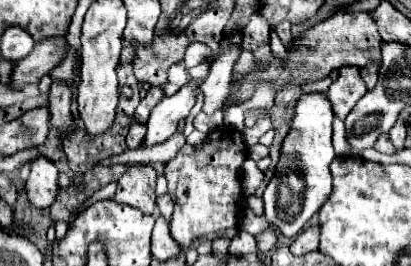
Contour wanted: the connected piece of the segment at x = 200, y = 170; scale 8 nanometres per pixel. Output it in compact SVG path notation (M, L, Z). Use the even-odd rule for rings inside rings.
M236 129L212 131L200 147L184 145L178 155L166 163L164 177L168 181L168 193L174 197L174 215L170 221L170 233L178 245L190 247L194 239L212 239L226 229L234 229L242 215L242 187L240 167L248 157L242 135Z

